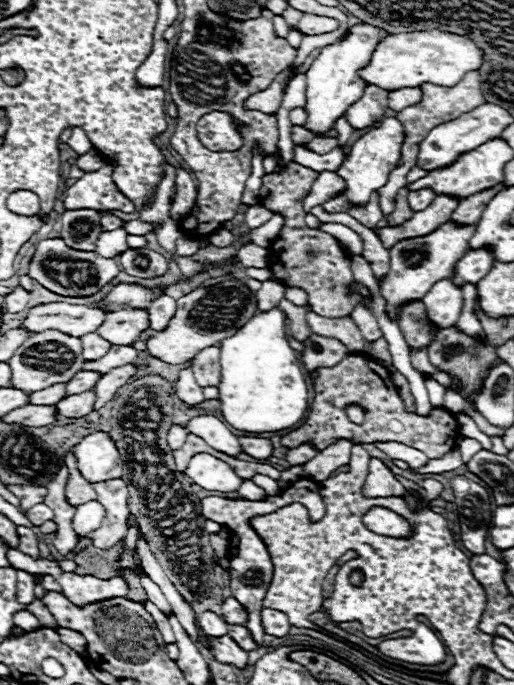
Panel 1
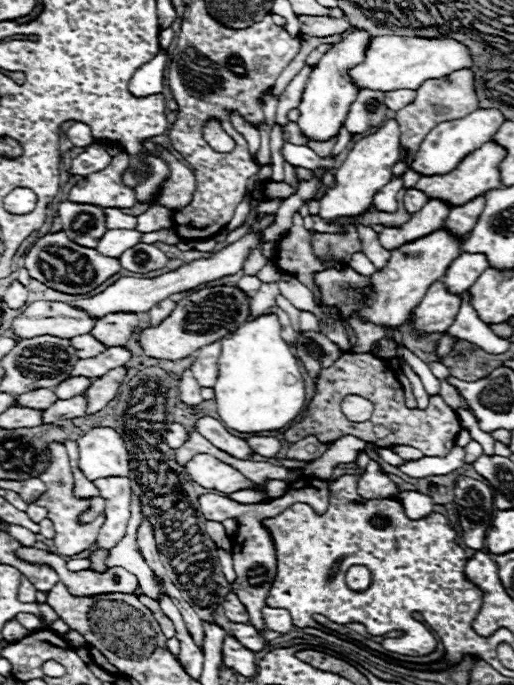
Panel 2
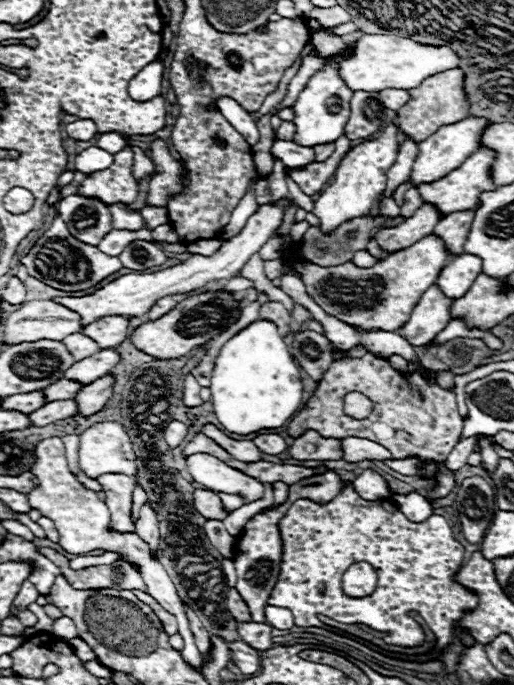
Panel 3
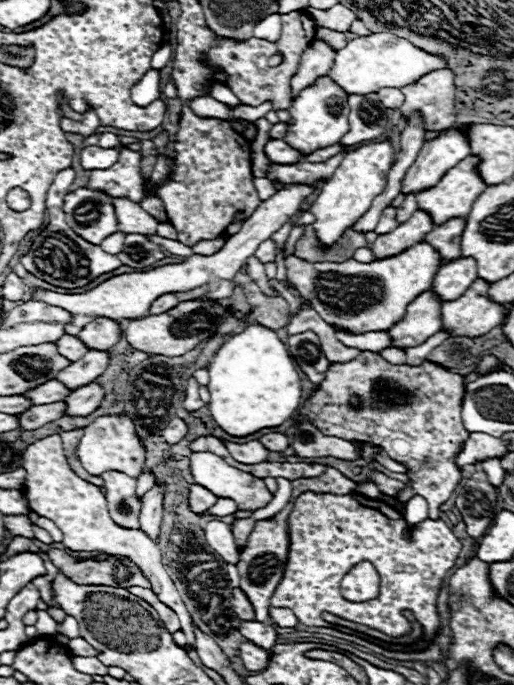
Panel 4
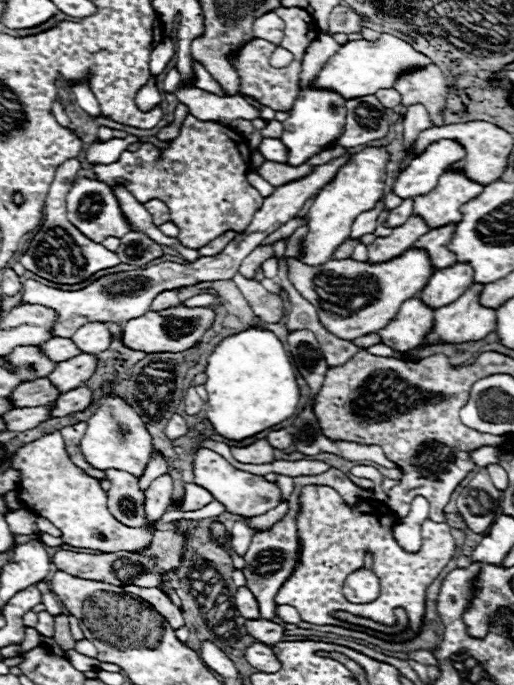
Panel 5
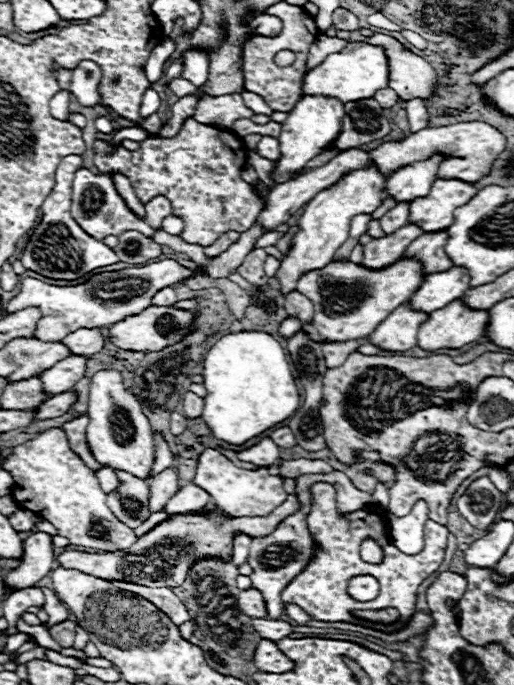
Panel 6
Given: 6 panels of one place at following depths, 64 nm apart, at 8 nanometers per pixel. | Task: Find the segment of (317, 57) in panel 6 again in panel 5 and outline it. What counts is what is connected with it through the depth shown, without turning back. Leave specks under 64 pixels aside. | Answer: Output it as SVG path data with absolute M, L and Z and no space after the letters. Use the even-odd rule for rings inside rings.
M320 34L306 50L304 54L304 64L302 64L302 74L300 74L300 88L306 88L316 76L322 64L326 64L336 52L340 44L336 44L328 34Z

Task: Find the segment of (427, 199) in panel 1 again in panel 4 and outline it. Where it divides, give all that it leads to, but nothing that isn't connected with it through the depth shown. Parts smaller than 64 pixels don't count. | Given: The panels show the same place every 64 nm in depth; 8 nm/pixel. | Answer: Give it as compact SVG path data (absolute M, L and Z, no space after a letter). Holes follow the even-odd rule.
M406 194L406 200L402 202L402 206L400 206L398 212L396 212L396 220L398 220L398 222L406 222L416 210L418 210L416 194Z

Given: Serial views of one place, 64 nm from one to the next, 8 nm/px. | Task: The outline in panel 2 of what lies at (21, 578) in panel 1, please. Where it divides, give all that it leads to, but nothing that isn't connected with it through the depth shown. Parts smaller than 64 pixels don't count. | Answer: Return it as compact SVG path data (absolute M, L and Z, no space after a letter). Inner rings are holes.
M22 576L20 588L18 588L18 600L20 602L36 602L36 588L26 576Z

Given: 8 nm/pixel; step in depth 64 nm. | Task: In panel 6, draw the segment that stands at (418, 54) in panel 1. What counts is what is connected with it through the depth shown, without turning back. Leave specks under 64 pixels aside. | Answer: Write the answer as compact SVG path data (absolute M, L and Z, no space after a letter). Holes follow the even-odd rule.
M348 42L348 46L336 54L330 54L320 66L310 70L302 78L302 94L332 96L340 102L356 102L358 98L370 98L376 90L388 88L390 68L382 46L372 46L366 42Z

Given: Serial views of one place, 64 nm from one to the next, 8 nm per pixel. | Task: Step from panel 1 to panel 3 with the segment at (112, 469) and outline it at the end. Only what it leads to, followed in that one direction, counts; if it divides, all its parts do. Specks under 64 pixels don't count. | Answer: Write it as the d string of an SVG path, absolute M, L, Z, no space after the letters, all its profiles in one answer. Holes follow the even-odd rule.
M100 422L80 436L80 470L98 478L102 474L136 474L136 454L120 424Z

